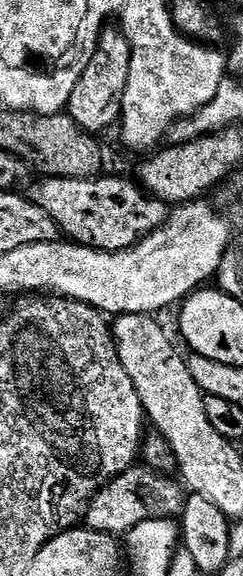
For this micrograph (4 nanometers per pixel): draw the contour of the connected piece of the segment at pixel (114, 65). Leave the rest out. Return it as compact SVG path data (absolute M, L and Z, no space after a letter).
M108 26L101 31L100 40L96 43L94 58L90 58L90 66L82 70L82 78L72 85L72 93L68 99L66 114L82 126L82 130L93 134L101 134L107 128L114 129L121 119L122 98L126 94L126 82L130 79L130 54L132 47L119 27Z

